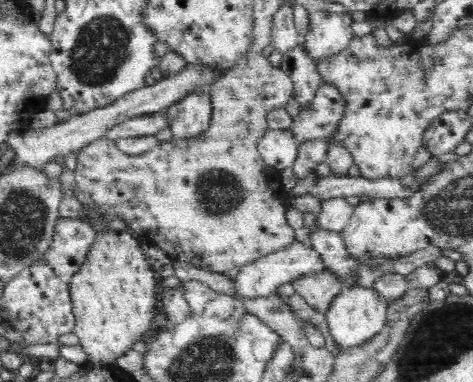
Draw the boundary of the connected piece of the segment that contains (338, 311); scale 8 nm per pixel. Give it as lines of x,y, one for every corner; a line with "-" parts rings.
343,288
326,314
331,336
337,342
338,349
347,350
360,346
379,334
386,325
388,302
373,288

